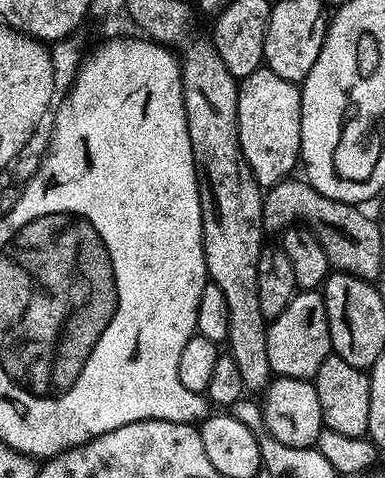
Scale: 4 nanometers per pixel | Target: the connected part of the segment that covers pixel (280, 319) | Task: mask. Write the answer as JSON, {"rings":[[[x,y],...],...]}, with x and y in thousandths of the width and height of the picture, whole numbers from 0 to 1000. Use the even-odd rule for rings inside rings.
{"rings":[[[831,607],[784,609],[771,615],[691,682],[694,697],[694,755],[704,755],[709,785],[732,793],[797,793],[810,795],[823,782],[829,764],[865,732],[860,697],[849,680],[849,646],[844,621]]]}

